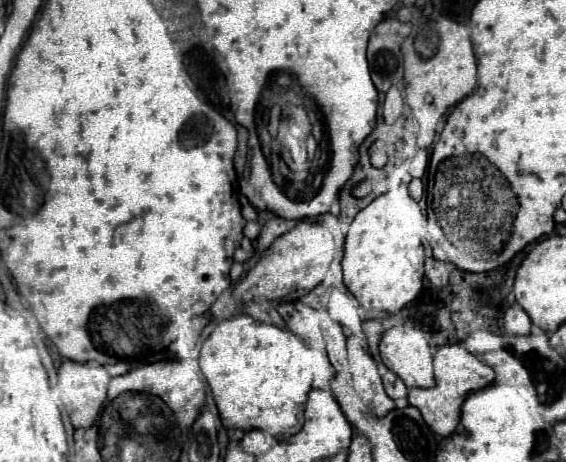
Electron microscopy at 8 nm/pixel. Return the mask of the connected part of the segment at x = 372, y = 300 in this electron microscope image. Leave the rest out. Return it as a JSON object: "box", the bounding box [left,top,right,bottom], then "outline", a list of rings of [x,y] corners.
{"box":[345,191,425,311],"outline":[[[387,191],[363,207],[351,221],[345,241],[345,283],[369,309],[399,311],[419,295],[425,275],[425,249],[419,237],[423,215],[409,193]]]}

